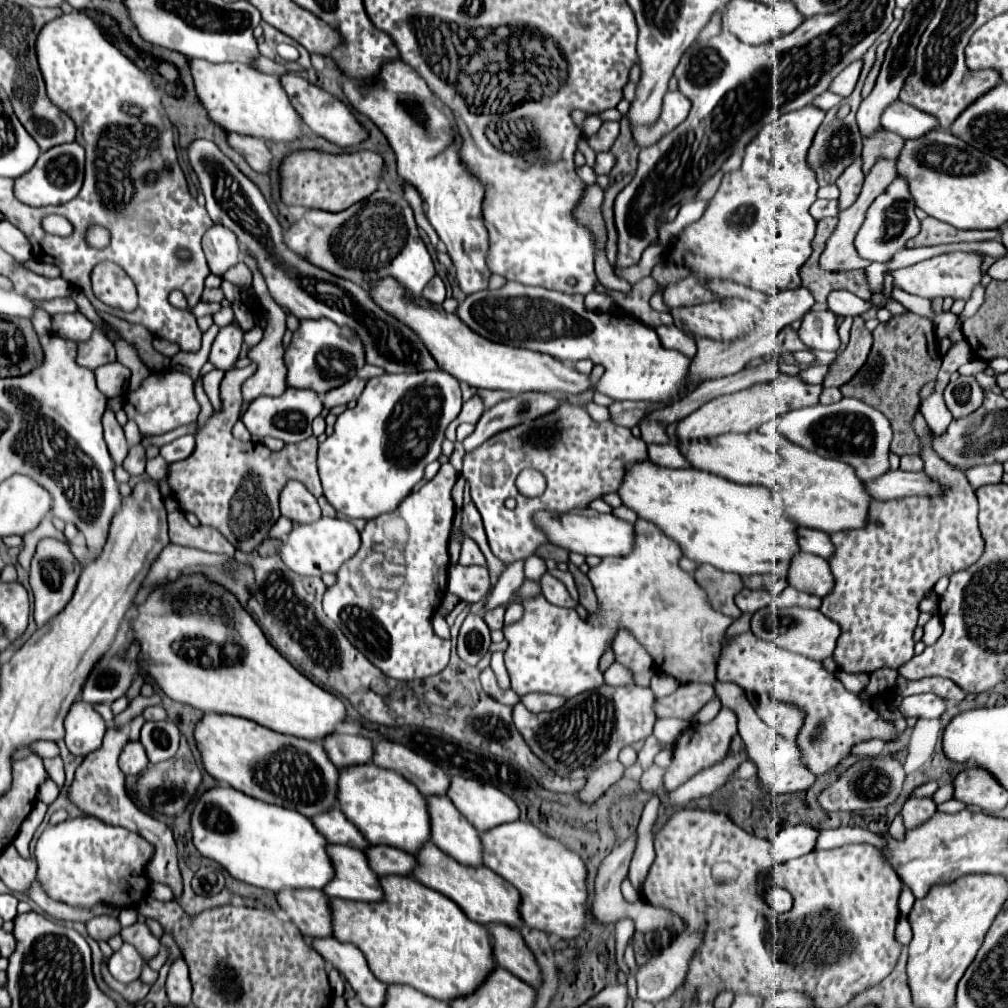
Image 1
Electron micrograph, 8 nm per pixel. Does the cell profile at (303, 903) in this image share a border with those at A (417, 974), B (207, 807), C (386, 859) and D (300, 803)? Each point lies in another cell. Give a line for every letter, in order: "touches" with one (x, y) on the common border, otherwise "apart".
A: touches (332, 916)
B: touches (300, 888)
C: apart
D: apart

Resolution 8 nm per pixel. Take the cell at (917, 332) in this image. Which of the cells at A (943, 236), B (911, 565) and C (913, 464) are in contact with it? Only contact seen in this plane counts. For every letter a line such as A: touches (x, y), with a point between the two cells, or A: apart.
A: apart
B: touches (922, 446)
C: touches (910, 453)

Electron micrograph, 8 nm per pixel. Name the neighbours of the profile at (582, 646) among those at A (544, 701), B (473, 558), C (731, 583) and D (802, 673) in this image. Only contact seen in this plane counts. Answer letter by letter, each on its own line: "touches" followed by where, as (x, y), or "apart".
A: touches (544, 692)
B: apart
C: touches (708, 601)
D: touches (715, 668)

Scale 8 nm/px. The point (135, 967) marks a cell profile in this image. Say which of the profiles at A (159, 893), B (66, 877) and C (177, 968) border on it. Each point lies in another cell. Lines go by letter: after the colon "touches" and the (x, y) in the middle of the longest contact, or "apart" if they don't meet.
A: apart
B: apart
C: apart

